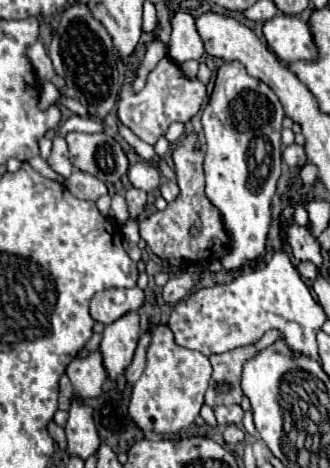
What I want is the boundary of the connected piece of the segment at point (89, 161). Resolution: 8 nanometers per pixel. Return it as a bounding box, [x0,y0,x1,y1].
[68,133,128,183]

